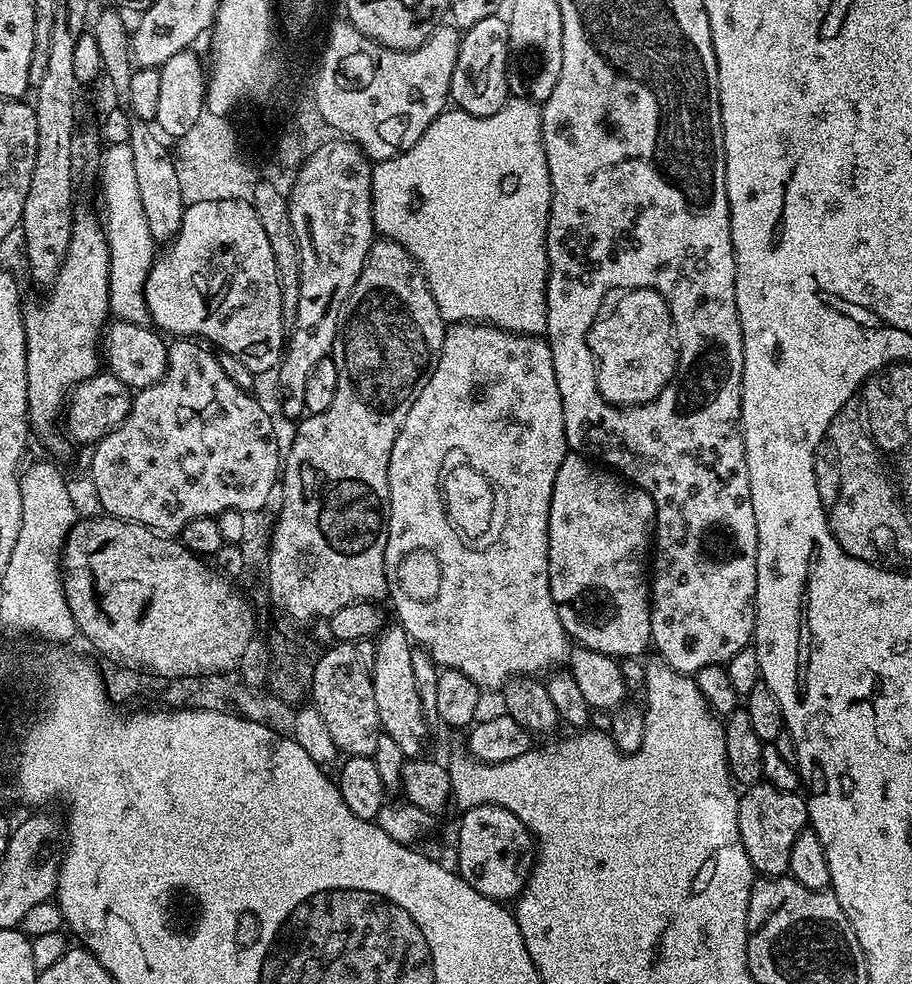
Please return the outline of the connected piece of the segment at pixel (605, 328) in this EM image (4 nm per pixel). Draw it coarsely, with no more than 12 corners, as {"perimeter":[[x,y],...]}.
{"perimeter":[[617,291],[588,332],[606,402],[649,404],[678,372],[662,294]]}

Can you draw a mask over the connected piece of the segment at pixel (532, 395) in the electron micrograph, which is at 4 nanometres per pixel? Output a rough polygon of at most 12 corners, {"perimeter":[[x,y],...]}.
{"perimeter":[[445,327],[390,454],[387,599],[482,690],[547,673],[547,339]]}

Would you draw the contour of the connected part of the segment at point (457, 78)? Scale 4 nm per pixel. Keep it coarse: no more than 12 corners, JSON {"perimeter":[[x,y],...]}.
{"perimeter":[[508,21],[463,29],[450,100],[489,116],[510,99]]}

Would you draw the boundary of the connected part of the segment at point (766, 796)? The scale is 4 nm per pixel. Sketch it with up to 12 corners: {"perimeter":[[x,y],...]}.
{"perimeter":[[800,792],[739,793],[738,834],[753,873],[782,876],[809,827]]}

